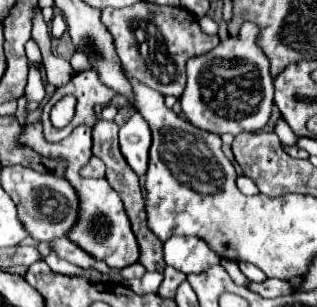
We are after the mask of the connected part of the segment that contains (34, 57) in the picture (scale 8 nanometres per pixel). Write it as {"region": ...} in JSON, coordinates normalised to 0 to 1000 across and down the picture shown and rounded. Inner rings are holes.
{"region":[[[91,130],[91,137],[79,143],[79,163],[85,163],[85,189],[91,189],[91,202],[110,208],[117,221],[129,221],[129,169],[123,169],[110,130]]]}

